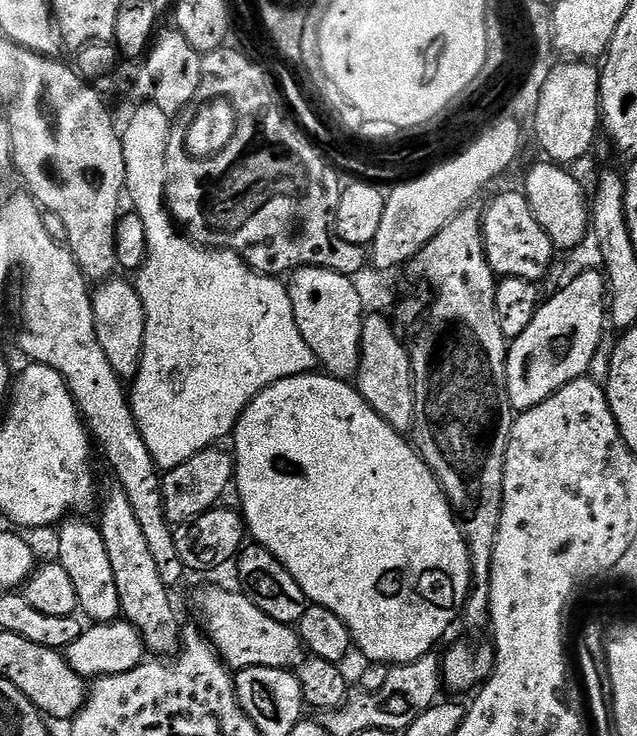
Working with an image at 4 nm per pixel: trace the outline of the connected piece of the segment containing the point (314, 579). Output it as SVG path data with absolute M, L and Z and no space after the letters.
M316 370L305 372L303 376L282 378L258 393L240 415L236 431L230 437L234 453L234 492L240 495L238 508L243 515L247 535L270 550L270 554L286 566L290 578L302 586L308 601L326 610L334 610L334 614L346 622L355 651L360 651L365 661L389 666L413 664L418 658L429 655L435 649L432 647L451 630L452 623L461 619L468 592L472 589L472 563L460 521L448 504L444 487L424 457L409 441L408 445L404 440L407 439L393 430L349 381L338 380Z

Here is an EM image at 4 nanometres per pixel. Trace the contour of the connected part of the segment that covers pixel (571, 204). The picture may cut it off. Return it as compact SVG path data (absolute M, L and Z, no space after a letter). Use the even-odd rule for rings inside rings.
M543 162L544 164L536 164L524 176L524 185L522 191L528 197L530 202L530 210L534 210L534 218L538 218L538 222L542 226L542 230L546 230L546 234L550 238L553 249L560 248L576 248L585 239L590 236L590 196L584 193L584 188L571 176L567 167L553 164L551 162Z

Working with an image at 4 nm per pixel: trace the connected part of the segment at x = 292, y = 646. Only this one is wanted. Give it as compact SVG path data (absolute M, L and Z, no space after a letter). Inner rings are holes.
M206 589L204 596L196 600L196 616L200 619L199 627L229 669L266 666L292 670L301 663L299 631L282 622L274 622L274 618L262 614L262 610L258 610L258 606L254 606L254 602L250 602L250 598L246 598L239 590Z

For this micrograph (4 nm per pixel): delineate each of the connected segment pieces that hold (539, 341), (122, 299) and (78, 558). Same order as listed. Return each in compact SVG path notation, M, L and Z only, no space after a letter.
M596 270L596 272L584 272L581 276L576 276L568 285L565 286L561 292L556 292L552 297L545 299L541 303L540 308L534 314L534 322L530 322L530 326L526 326L525 332L521 334L517 340L511 341L508 350L508 397L513 406L531 406L533 404L540 404L546 402L556 391L562 390L570 382L583 377L588 372L590 362L594 358L594 354L600 345L600 339L606 335L606 277L603 271Z
M109 278L95 285L92 292L94 330L98 334L98 346L102 346L102 354L106 354L107 361L121 381L128 382L135 377L144 353L146 310L135 283L128 281L127 284L124 280L116 279Z
M68 518L59 525L60 541L56 544L58 562L70 574L70 582L74 582L74 594L78 594L78 608L89 616L89 621L108 624L121 615L118 586L114 586L114 570L110 567L110 554L106 554L106 542L102 542L102 534L95 523L88 518Z

